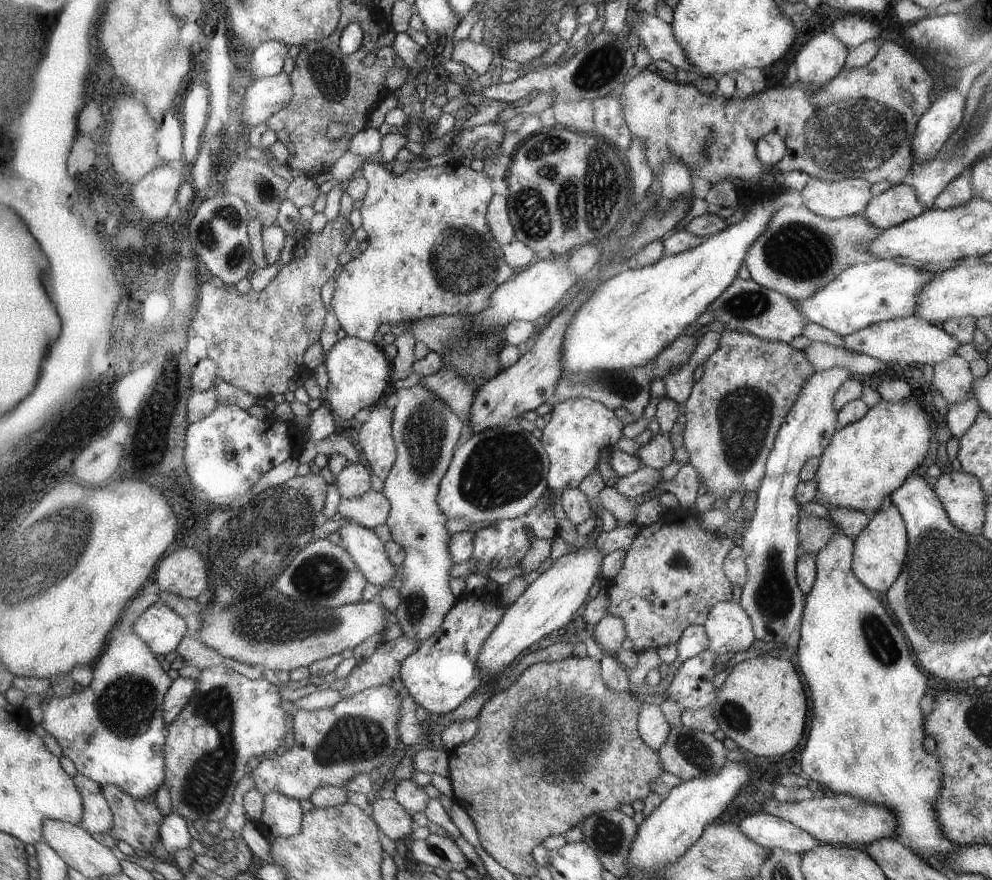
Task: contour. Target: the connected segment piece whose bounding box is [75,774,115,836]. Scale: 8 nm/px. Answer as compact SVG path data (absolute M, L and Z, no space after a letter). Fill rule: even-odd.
M77 774L75 782L85 798L85 820L83 820L83 828L89 830L93 836L95 834L105 834L109 830L113 830L115 826L115 814L113 814L113 806L109 804L109 798L105 796L105 788L95 782L89 776Z

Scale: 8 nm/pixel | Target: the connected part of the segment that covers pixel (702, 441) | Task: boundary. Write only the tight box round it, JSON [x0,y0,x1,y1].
[683,330,817,502]

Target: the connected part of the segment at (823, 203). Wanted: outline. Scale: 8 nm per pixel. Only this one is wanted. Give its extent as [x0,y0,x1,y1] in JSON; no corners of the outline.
[799,178,871,220]

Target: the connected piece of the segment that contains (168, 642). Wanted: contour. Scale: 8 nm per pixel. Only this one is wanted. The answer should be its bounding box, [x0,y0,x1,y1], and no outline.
[133,604,191,654]

